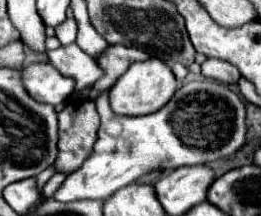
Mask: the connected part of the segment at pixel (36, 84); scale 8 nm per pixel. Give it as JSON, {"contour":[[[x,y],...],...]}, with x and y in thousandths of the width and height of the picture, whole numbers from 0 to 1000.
{"contour":[[[180,282],[111,301],[103,319],[88,319],[80,366],[88,366],[96,421],[126,458],[157,477],[188,477],[188,486],[226,486],[257,468],[257,449],[280,421],[280,366],[234,347]]]}

